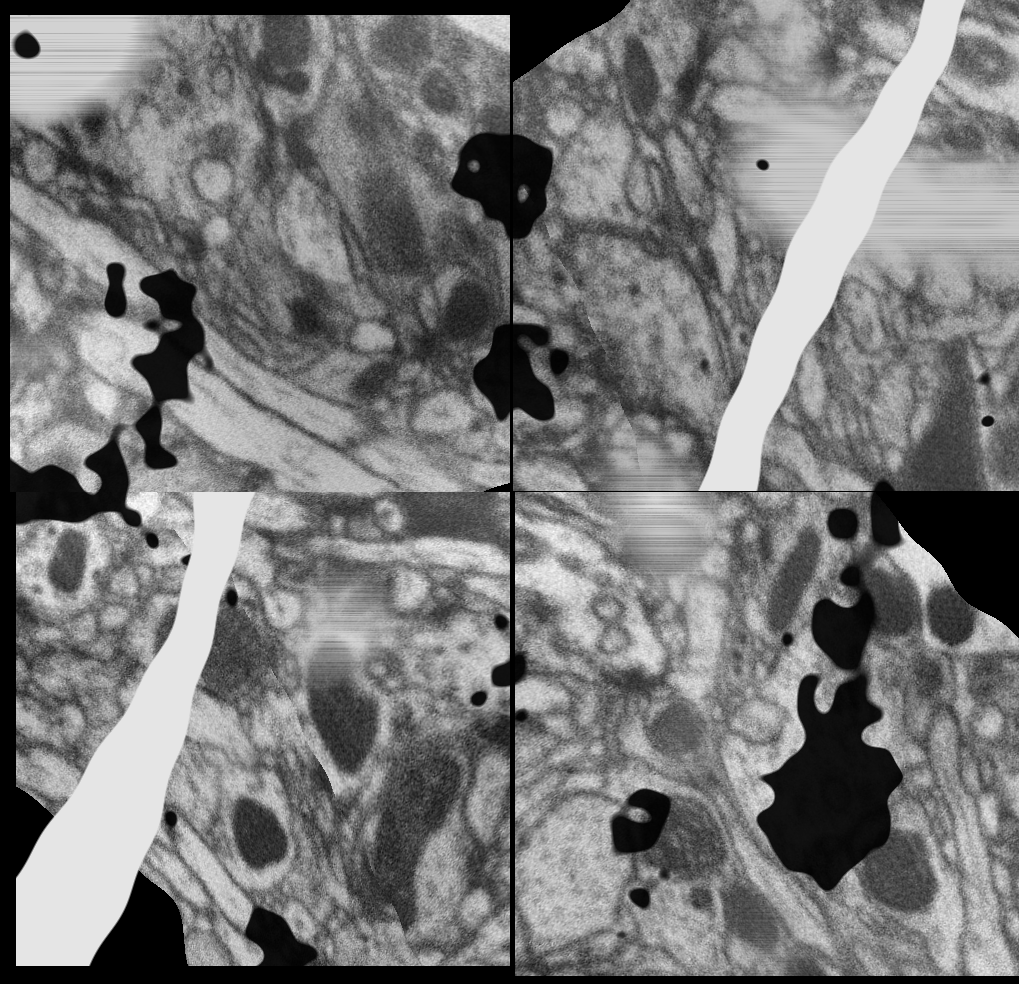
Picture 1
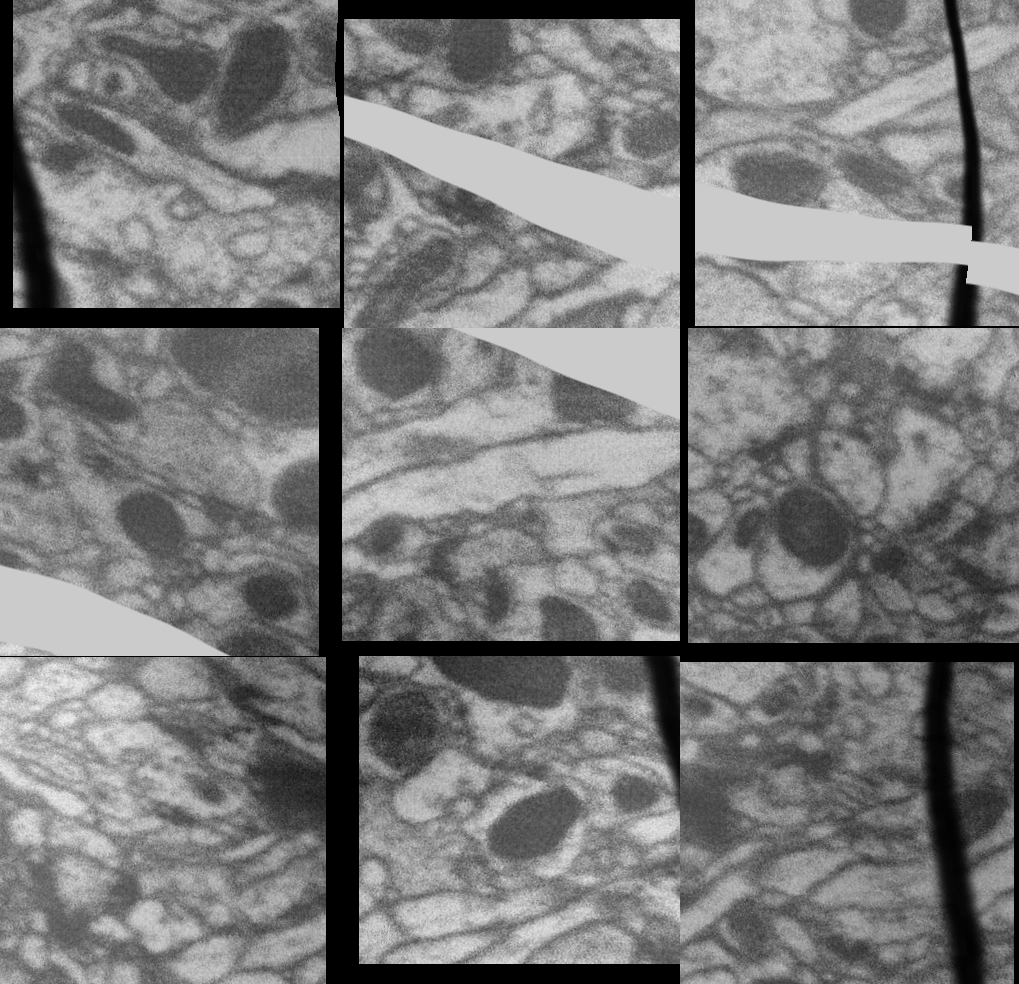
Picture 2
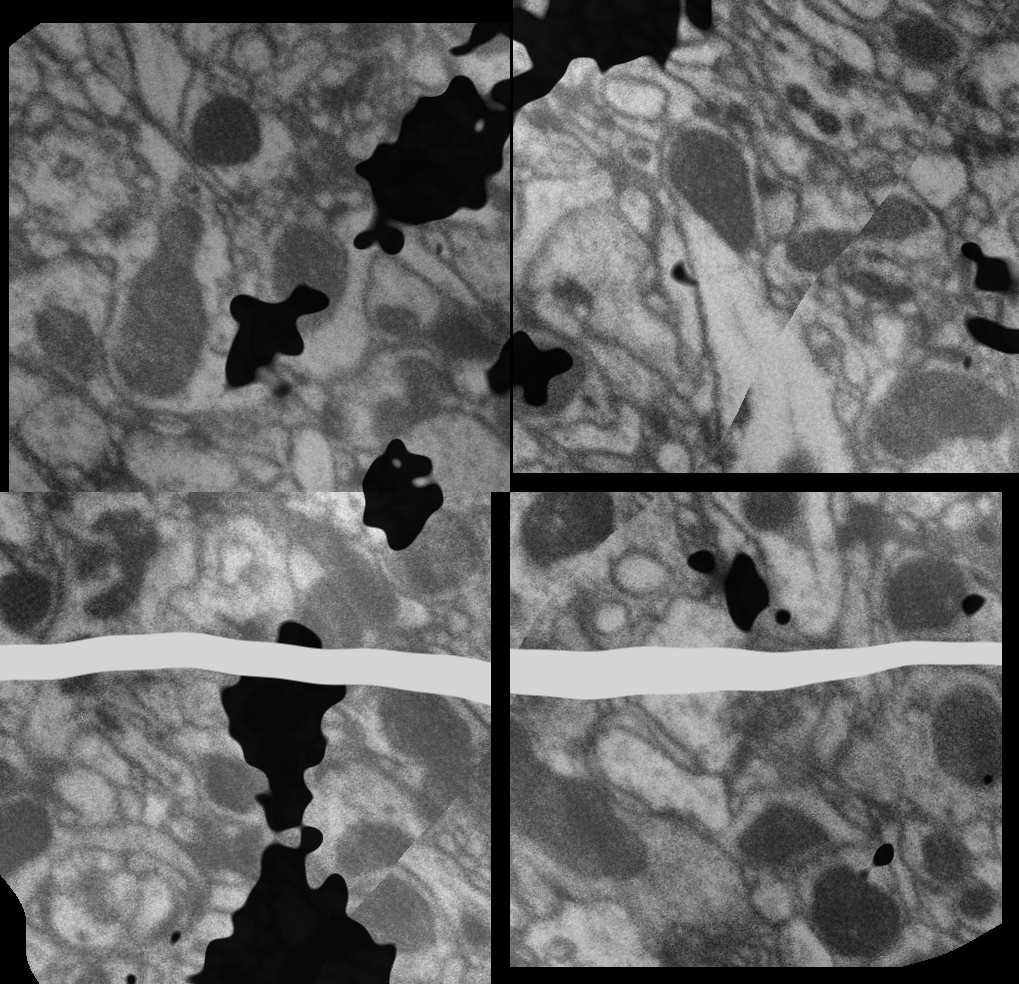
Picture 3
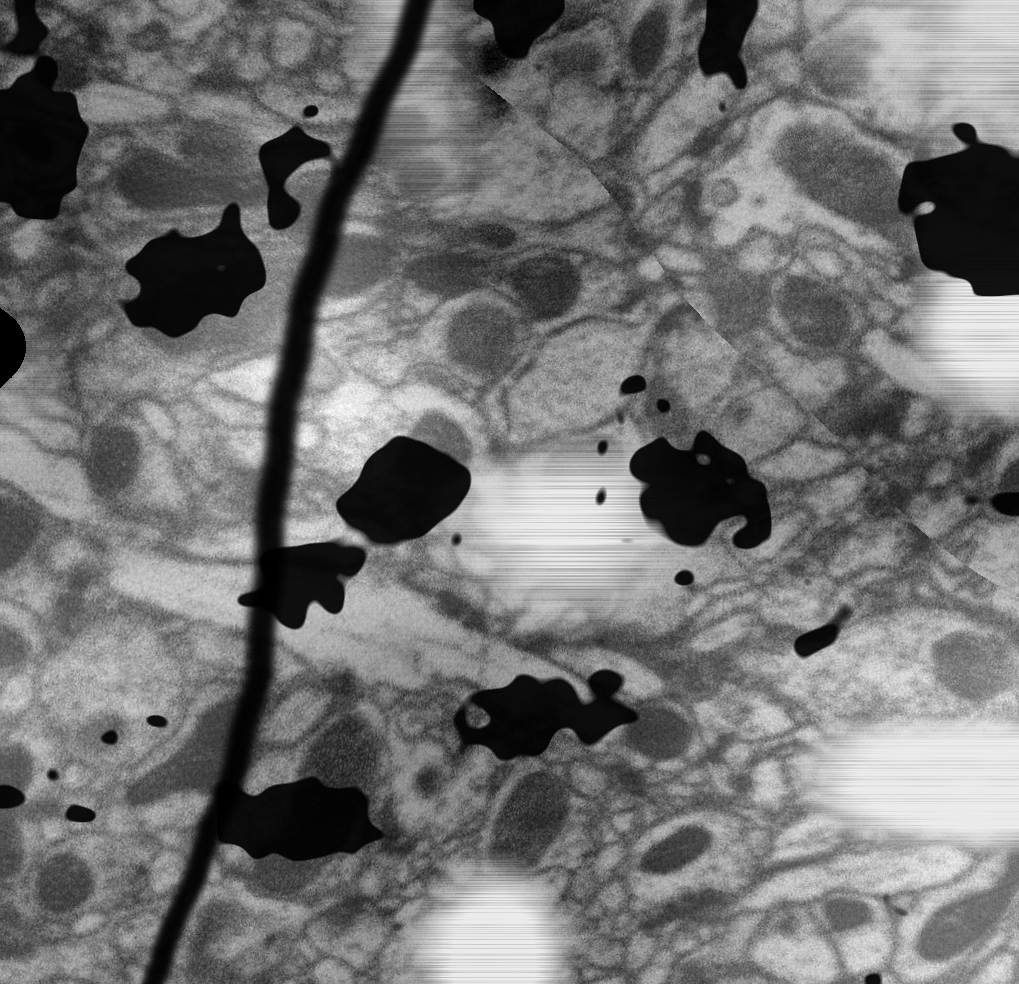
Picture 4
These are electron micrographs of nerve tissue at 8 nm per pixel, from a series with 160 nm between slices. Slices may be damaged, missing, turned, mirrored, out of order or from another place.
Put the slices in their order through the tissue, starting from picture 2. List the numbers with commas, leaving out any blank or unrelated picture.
2, 1, 4, 3

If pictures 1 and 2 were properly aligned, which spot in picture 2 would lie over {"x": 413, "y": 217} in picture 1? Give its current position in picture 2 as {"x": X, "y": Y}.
{"x": 52, "y": 497}

